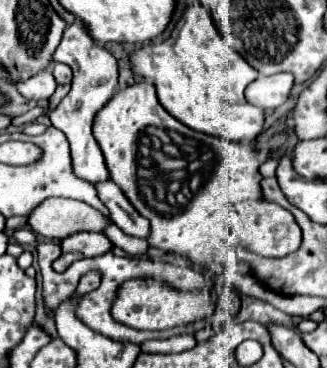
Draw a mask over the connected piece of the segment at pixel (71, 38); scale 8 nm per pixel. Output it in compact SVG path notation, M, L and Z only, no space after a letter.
M76 20L74 24L70 24L64 30L64 36L56 50L54 60L62 60L64 64L68 64L74 72L74 80L72 80L70 92L64 96L64 100L58 104L58 108L54 112L50 112L52 126L62 130L70 142L72 172L90 184L106 182L106 180L110 180L110 172L106 168L104 154L102 154L98 142L92 136L92 122L94 122L96 112L104 106L104 102L108 102L112 98L114 90L118 88L118 62L104 46L94 42L88 28L80 20Z

